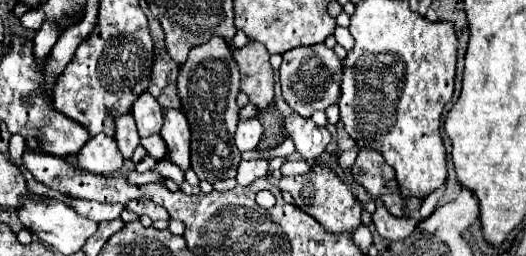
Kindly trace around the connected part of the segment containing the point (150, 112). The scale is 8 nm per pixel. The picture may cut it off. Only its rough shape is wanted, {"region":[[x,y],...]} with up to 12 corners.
{"region":[[149,92],[131,112],[141,138],[161,130],[163,110]]}

